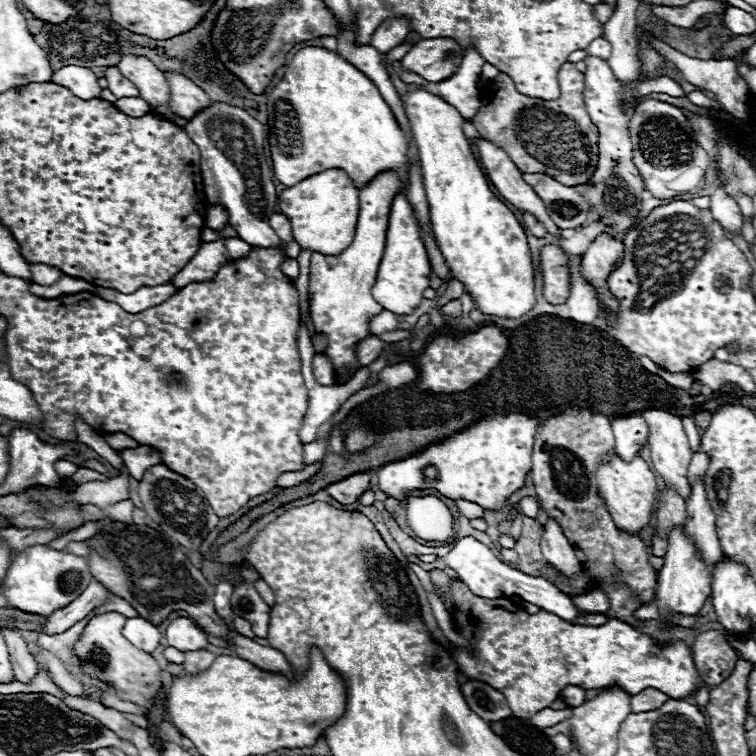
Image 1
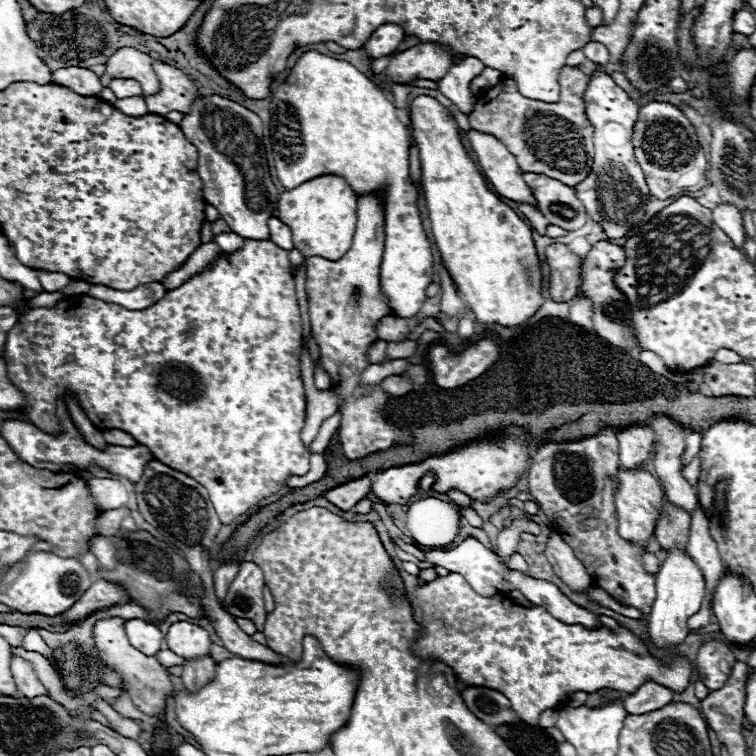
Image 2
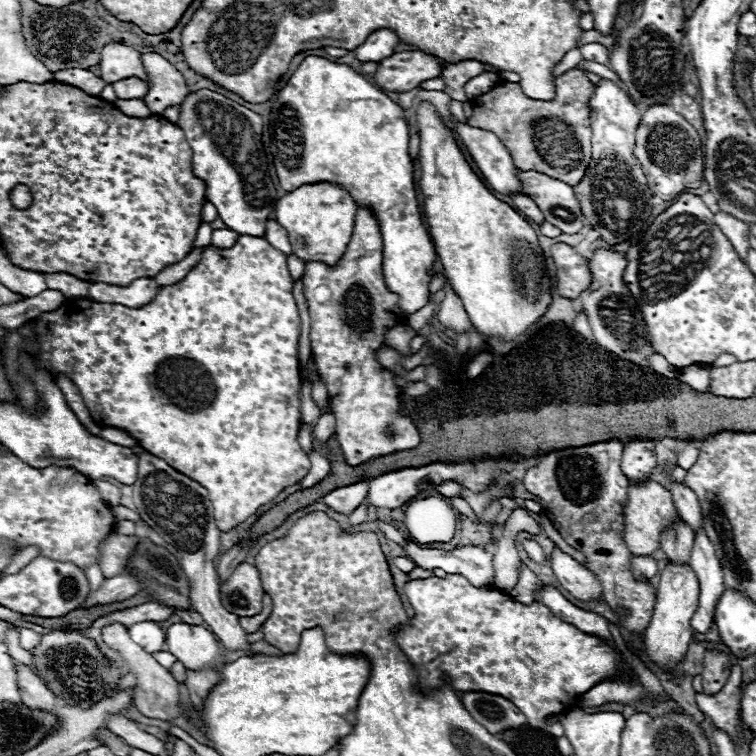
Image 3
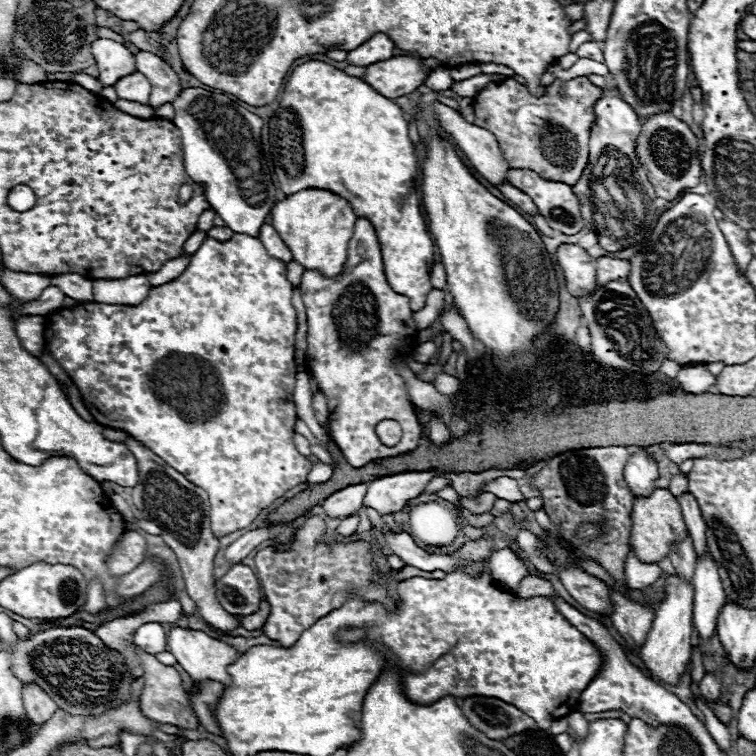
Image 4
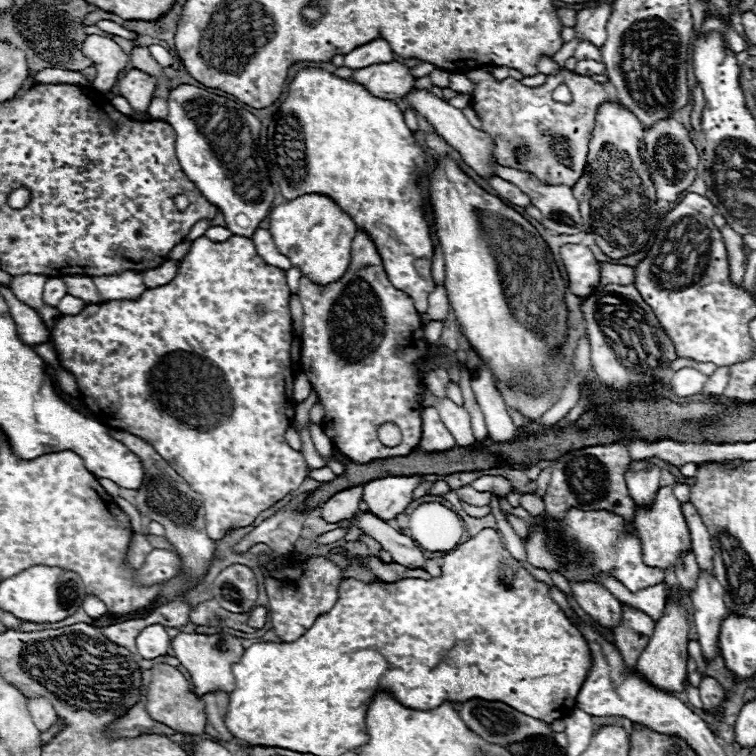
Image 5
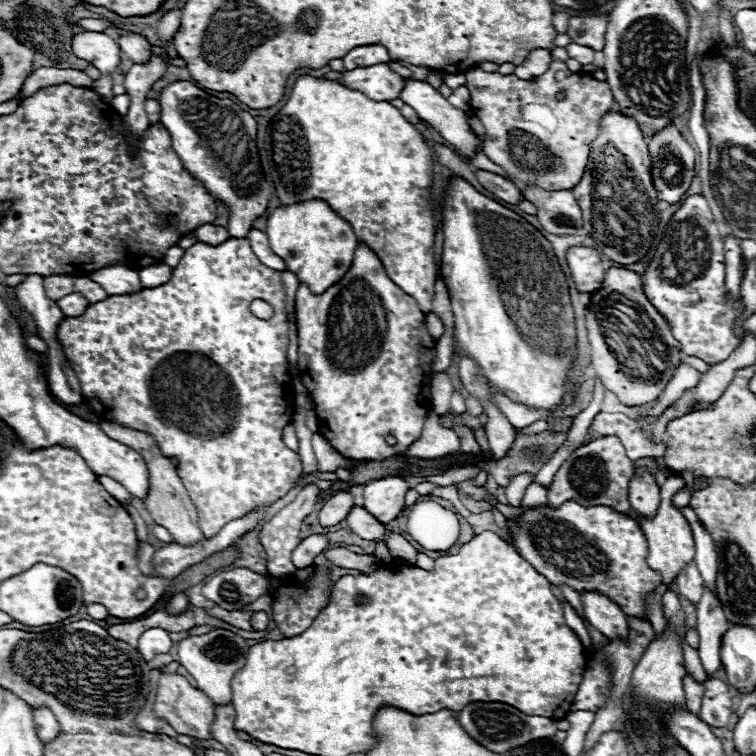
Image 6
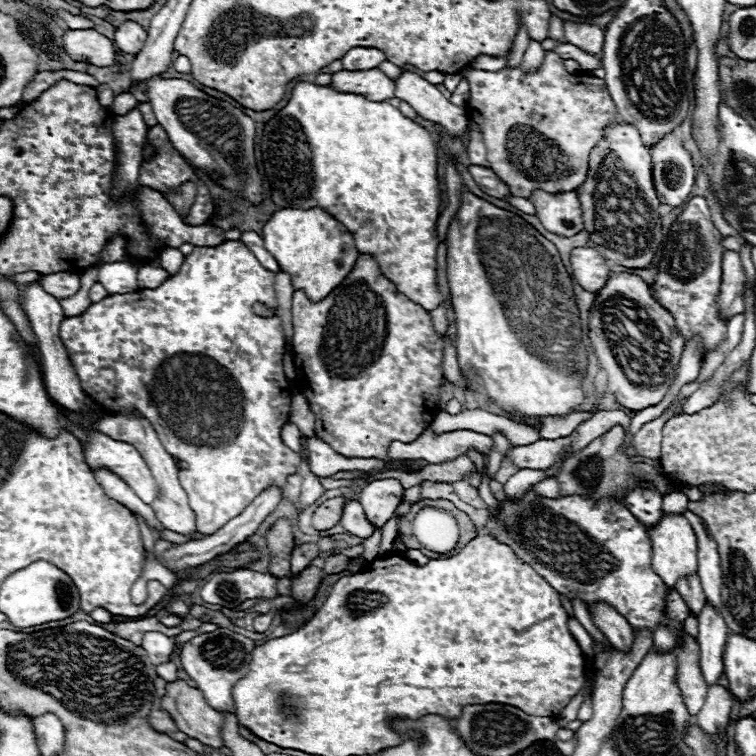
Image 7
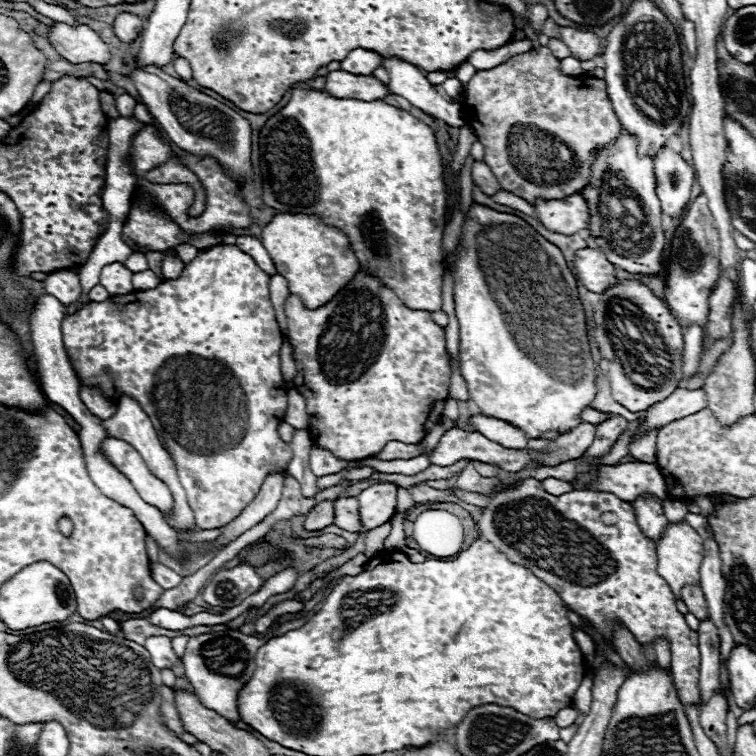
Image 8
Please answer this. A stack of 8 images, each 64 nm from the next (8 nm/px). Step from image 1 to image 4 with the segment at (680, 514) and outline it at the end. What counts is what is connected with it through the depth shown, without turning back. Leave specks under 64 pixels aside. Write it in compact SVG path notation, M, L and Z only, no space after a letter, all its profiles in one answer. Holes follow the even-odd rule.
M688 536L682 544L672 546L672 550L670 550L670 560L672 560L674 568L676 568L676 574L678 574L682 580L690 582L690 580L694 578L696 552L694 552L694 546L692 546L690 536Z

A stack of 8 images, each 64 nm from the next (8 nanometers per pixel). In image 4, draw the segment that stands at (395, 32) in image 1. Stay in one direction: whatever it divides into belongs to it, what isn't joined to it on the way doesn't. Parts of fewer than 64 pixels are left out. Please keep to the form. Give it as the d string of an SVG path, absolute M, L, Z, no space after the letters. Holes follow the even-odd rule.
M376 34L356 50L350 50L346 60L352 66L370 66L374 62L382 62L392 56L394 56L394 42L386 34Z

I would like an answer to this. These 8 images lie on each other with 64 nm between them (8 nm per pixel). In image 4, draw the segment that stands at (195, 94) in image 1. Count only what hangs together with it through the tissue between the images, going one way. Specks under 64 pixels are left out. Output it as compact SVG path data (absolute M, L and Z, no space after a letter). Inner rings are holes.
M136 52L134 54L136 58L136 66L142 74L146 74L146 78L150 80L152 84L152 94L150 94L150 106L156 108L160 104L166 104L166 102L172 102L178 92L182 90L180 88L180 80L176 76L176 72L162 60L158 58L156 54L152 52Z

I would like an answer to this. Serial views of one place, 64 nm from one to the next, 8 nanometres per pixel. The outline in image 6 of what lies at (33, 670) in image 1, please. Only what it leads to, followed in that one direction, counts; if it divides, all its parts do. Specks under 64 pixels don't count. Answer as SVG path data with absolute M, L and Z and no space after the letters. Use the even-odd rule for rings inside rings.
M48 708L34 710L32 714L34 714L34 724L36 724L36 730L38 730L38 738L42 738L44 746L48 746L60 734L60 724L58 724L56 716L52 714L52 710L48 710Z

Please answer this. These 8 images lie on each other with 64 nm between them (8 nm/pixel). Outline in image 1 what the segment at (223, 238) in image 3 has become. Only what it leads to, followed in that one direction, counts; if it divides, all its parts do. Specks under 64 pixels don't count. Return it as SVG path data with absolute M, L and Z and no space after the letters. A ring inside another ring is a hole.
M238 236L236 238L224 238L224 246L232 258L246 256L250 250L250 246L246 246L246 242L242 242L242 238L238 238Z

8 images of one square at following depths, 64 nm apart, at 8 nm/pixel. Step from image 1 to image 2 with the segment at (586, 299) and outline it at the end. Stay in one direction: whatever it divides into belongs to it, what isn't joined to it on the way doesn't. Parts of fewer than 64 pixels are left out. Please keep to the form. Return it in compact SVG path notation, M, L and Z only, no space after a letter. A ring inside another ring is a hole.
M576 296L574 304L570 308L570 320L572 320L572 324L590 332L592 330L592 304L590 304L590 300Z

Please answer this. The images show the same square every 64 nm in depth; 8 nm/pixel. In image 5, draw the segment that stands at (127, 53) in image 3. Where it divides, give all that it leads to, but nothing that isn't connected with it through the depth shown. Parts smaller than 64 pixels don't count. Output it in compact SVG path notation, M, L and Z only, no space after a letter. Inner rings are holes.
M88 34L82 42L82 54L90 58L98 70L98 76L94 78L94 90L100 94L110 92L110 88L116 82L116 76L128 62L128 54L108 36Z

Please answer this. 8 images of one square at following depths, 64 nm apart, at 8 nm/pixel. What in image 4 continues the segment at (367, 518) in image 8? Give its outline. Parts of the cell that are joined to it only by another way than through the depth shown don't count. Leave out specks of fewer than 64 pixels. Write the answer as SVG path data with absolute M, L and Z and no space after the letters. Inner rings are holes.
M404 472L394 476L382 476L368 484L364 506L374 508L378 514L396 514L400 512L408 500L420 496L422 488L442 472Z

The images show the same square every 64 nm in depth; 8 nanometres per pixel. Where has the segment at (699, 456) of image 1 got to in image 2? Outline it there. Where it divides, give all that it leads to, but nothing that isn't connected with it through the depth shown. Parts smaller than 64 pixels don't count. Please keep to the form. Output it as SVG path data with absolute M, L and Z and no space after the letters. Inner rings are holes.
M696 456L692 460L690 466L685 466L682 470L682 475L689 481L689 483L694 487L698 480L698 472L700 472L700 458Z

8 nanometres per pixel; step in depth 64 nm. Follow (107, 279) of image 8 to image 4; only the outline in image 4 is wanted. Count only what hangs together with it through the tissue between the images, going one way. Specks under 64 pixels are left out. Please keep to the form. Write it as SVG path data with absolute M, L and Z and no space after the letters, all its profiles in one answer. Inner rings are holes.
M130 276L114 282L92 280L94 302L102 304L140 304L152 288L146 276Z

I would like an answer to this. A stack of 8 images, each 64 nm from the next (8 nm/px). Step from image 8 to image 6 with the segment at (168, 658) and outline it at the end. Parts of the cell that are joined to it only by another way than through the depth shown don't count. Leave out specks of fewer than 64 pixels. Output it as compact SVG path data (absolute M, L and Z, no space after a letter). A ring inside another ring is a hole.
M162 628L146 630L138 640L138 650L142 652L142 656L146 660L156 658L158 654L168 654L170 648L172 648L172 640L170 640L168 632L164 632Z

